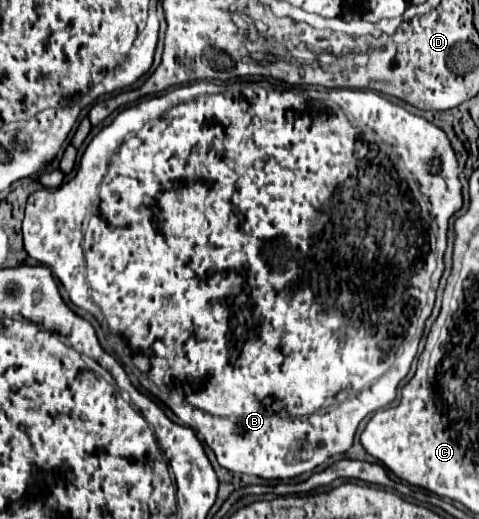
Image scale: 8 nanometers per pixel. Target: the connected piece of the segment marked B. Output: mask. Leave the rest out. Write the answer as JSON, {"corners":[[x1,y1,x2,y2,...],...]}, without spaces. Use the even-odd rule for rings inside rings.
{"corners":[[194,82,188,86,168,90,166,94,142,100,140,104,122,110,108,126,102,126,102,130,86,146,76,176,58,186,56,190,42,188,34,192,26,204,22,234,28,256,38,260,40,264,46,264,52,270,52,274,62,282,70,300,78,308,96,318,104,318,104,326,108,326,112,332,110,340,114,336,126,342,130,350,130,360,134,368,138,368,140,384,160,402,164,402,186,426,190,426,198,436,202,436,204,442,216,454,218,464,230,472,252,474,264,480,290,480,304,472,312,472,316,466,320,466,322,462,326,462,336,454,348,452,358,424,368,414,374,414,380,408,394,402,396,388,410,370,410,362,418,352,418,340,424,331,425,321,435,304,435,292,444,271,443,258,438,261,436,268,436,251,445,252,448,220,452,218,454,212,462,208,462,184,458,180,458,164,450,140,438,126,407,110,405,105,408,103,400,98,372,92,368,88,348,89,352,90,324,90,324,92,310,88,270,90,264,88,262,84,250,88,248,84,242,82],[424,194,432,202,432,214,428,214],[430,278,432,293,428,293],[426,294,428,309,424,309,420,315,420,306,426,304],[414,316,416,316,416,338,410,336]]}

